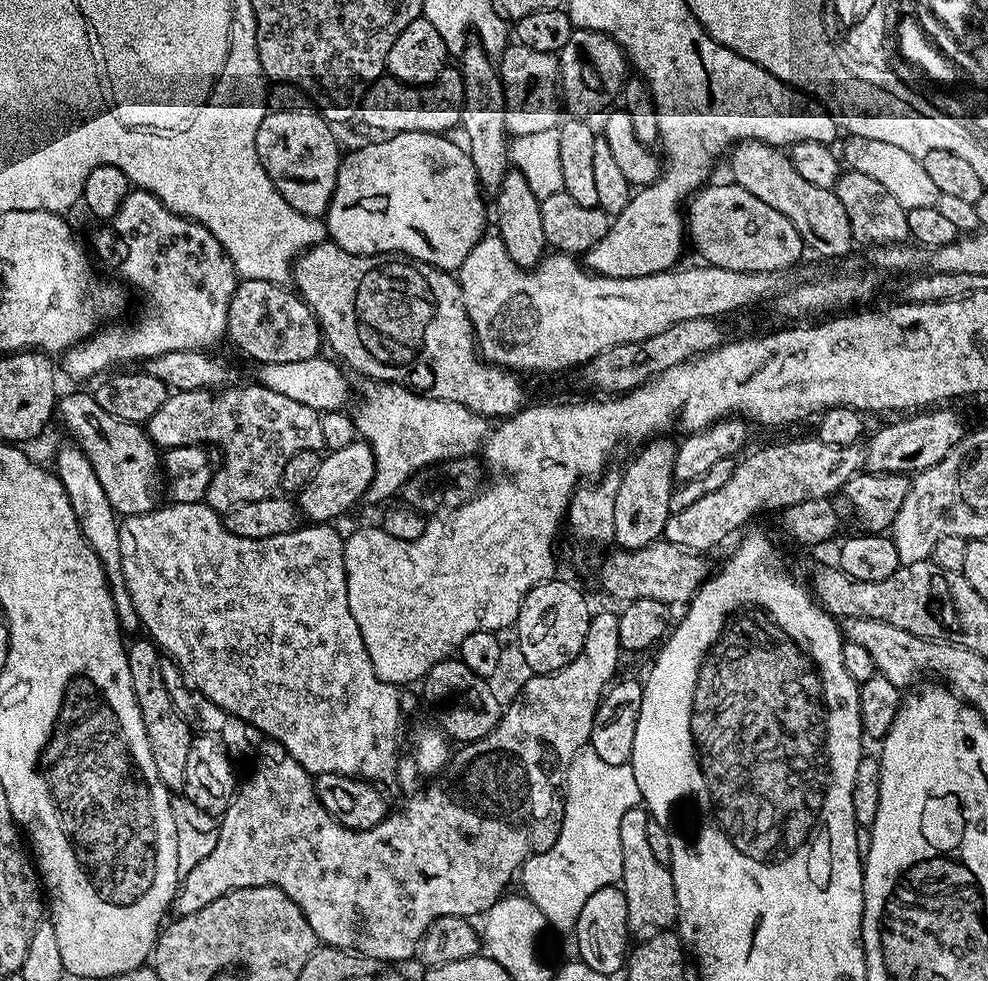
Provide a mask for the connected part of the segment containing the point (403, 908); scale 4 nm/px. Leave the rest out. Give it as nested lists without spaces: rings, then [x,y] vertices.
[[[597,611],[589,622],[589,633],[586,634],[585,644],[572,662],[557,672],[529,675],[527,677],[529,680],[521,686],[520,693],[513,698],[512,705],[509,708],[507,705],[503,709],[498,726],[493,732],[486,734],[486,738],[473,740],[457,747],[460,749],[457,752],[455,749],[451,753],[448,763],[444,765],[439,775],[429,779],[425,783],[429,784],[421,792],[414,793],[405,802],[404,809],[401,812],[393,811],[385,816],[381,824],[374,826],[370,830],[347,828],[328,815],[328,812],[322,806],[322,802],[318,802],[313,773],[308,772],[298,762],[294,762],[292,756],[285,754],[284,747],[279,742],[267,738],[262,739],[253,724],[247,724],[246,721],[239,720],[238,717],[224,712],[222,706],[214,706],[214,702],[210,702],[210,698],[206,698],[189,684],[188,680],[184,677],[184,671],[177,666],[175,660],[162,659],[160,669],[162,670],[162,679],[166,681],[166,691],[170,694],[170,702],[174,702],[174,710],[178,710],[178,714],[182,714],[184,720],[193,720],[195,727],[201,733],[215,734],[221,741],[224,739],[232,748],[245,748],[246,751],[252,752],[256,748],[256,743],[261,743],[256,748],[256,765],[253,766],[252,773],[248,776],[248,781],[245,784],[243,781],[237,787],[236,795],[233,796],[232,801],[228,804],[228,808],[223,816],[219,817],[218,824],[220,824],[220,828],[218,827],[216,832],[216,845],[213,852],[207,858],[202,858],[202,862],[198,862],[198,866],[194,866],[194,870],[190,870],[190,874],[182,877],[180,887],[176,889],[176,897],[172,899],[171,911],[176,916],[194,914],[198,910],[202,910],[202,906],[210,906],[210,902],[214,902],[214,898],[222,898],[227,892],[232,891],[233,888],[266,888],[271,886],[280,888],[304,911],[306,922],[310,922],[316,939],[321,945],[330,948],[341,948],[344,952],[363,954],[365,957],[373,956],[376,960],[408,960],[412,955],[415,957],[418,952],[418,942],[423,940],[425,930],[439,916],[476,918],[476,915],[479,917],[481,914],[487,913],[488,909],[494,906],[494,902],[505,895],[507,888],[504,887],[511,880],[514,880],[514,877],[519,873],[520,867],[524,865],[525,860],[528,859],[533,851],[534,846],[539,846],[541,849],[554,846],[556,835],[560,832],[562,818],[564,817],[564,793],[562,789],[565,787],[568,779],[568,767],[572,765],[574,758],[579,752],[584,751],[588,744],[596,708],[600,705],[601,696],[604,695],[606,689],[613,683],[614,677],[617,675],[615,672],[616,667],[620,664],[620,656],[622,657],[622,649],[618,642],[617,613],[615,611],[598,613]]]

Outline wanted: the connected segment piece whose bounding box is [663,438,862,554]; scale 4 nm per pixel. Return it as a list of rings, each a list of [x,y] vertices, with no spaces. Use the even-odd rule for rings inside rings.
[[[815,438],[786,440],[782,444],[754,448],[736,460],[734,475],[726,481],[726,486],[698,498],[698,502],[686,506],[686,510],[671,513],[664,527],[663,539],[693,552],[708,554],[711,548],[718,547],[731,532],[739,533],[739,528],[751,516],[758,515],[764,507],[779,510],[798,502],[835,497],[835,492],[837,495],[844,484],[850,482],[850,478],[862,468],[862,452],[859,447],[826,446],[826,442]]]

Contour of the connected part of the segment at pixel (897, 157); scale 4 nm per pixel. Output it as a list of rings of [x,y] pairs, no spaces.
[[[848,136],[845,141],[844,145],[843,143],[839,145],[838,155],[847,171],[867,174],[870,178],[875,178],[903,208],[936,207],[936,199],[939,198],[940,191],[938,186],[934,186],[930,174],[926,174],[926,166],[921,157],[906,154],[906,150],[900,149],[899,146],[878,142],[874,138]]]

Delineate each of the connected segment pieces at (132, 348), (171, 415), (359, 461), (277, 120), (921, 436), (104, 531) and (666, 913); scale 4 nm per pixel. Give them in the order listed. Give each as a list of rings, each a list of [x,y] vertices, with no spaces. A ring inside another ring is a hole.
[[[136,188],[126,194],[122,206],[118,206],[118,214],[114,214],[111,220],[93,234],[90,248],[94,256],[96,251],[101,266],[117,276],[113,276],[117,281],[123,282],[129,289],[137,288],[144,295],[148,313],[133,328],[120,328],[117,332],[97,331],[64,352],[64,372],[70,379],[88,380],[91,376],[99,377],[117,366],[131,365],[128,364],[131,360],[143,362],[158,358],[158,354],[170,354],[170,350],[206,350],[212,346],[210,344],[225,339],[230,298],[234,298],[238,277],[226,250],[222,250],[218,238],[214,238],[214,234],[210,234],[206,226],[174,214],[169,208],[162,206],[162,202],[154,194]]]
[[[254,382],[249,388],[232,387],[172,392],[162,410],[158,410],[158,414],[154,414],[154,418],[150,418],[146,425],[148,437],[157,449],[199,444],[211,446],[213,449],[216,447],[220,451],[220,460],[218,456],[218,463],[215,465],[212,481],[208,484],[203,503],[221,514],[230,506],[236,506],[238,502],[258,502],[258,498],[273,495],[279,489],[282,470],[290,454],[298,454],[298,450],[320,452],[324,448],[319,411],[286,398],[285,394],[278,394],[261,382]]]
[[[363,442],[342,446],[342,450],[328,452],[321,459],[314,478],[298,493],[298,508],[312,522],[332,522],[335,516],[348,512],[357,503],[363,501],[366,490],[376,473],[376,455],[372,447]]]
[[[269,111],[258,126],[258,158],[286,202],[303,216],[323,217],[332,201],[342,151],[336,145],[333,125],[319,111]]]
[[[936,406],[931,410],[916,410],[911,414],[892,418],[885,428],[869,435],[866,448],[866,468],[878,474],[915,474],[942,462],[950,450],[966,435],[964,420],[952,406]]]
[[[65,442],[56,452],[54,471],[66,490],[66,498],[70,498],[70,506],[74,510],[74,518],[78,518],[78,526],[94,554],[98,554],[98,562],[102,562],[104,573],[108,579],[108,587],[112,590],[114,610],[118,614],[121,633],[140,632],[142,625],[138,618],[138,610],[134,610],[134,602],[130,602],[130,590],[126,590],[126,578],[122,570],[122,542],[120,541],[121,517],[116,515],[114,506],[110,506],[110,498],[106,498],[106,490],[102,490],[98,482],[98,474],[94,474],[94,466],[78,445]]]
[[[643,806],[631,808],[626,810],[626,814],[622,814],[622,827],[618,830],[618,835],[622,838],[622,878],[620,884],[626,894],[628,931],[636,938],[647,938],[653,936],[655,932],[671,929],[678,920],[678,898],[674,890],[672,870],[669,865],[658,862],[658,858],[654,858],[654,854],[650,851],[648,835],[646,834],[646,822],[649,819],[647,808]]]

